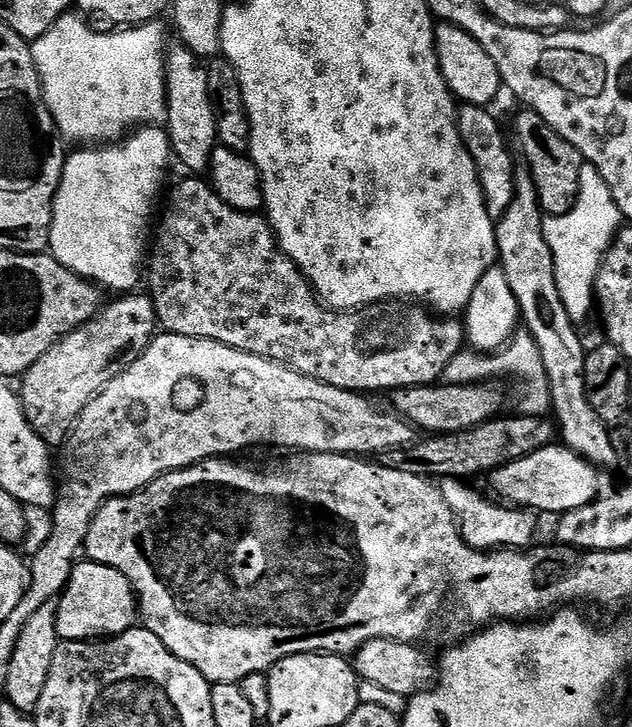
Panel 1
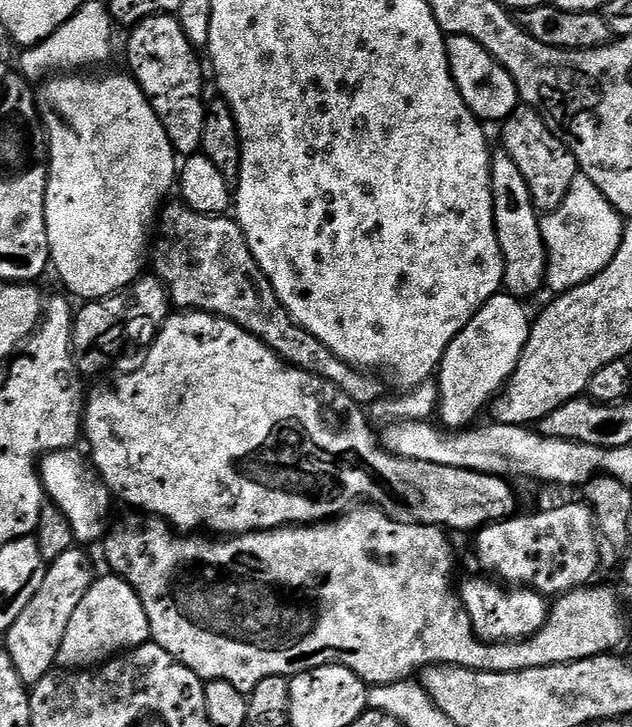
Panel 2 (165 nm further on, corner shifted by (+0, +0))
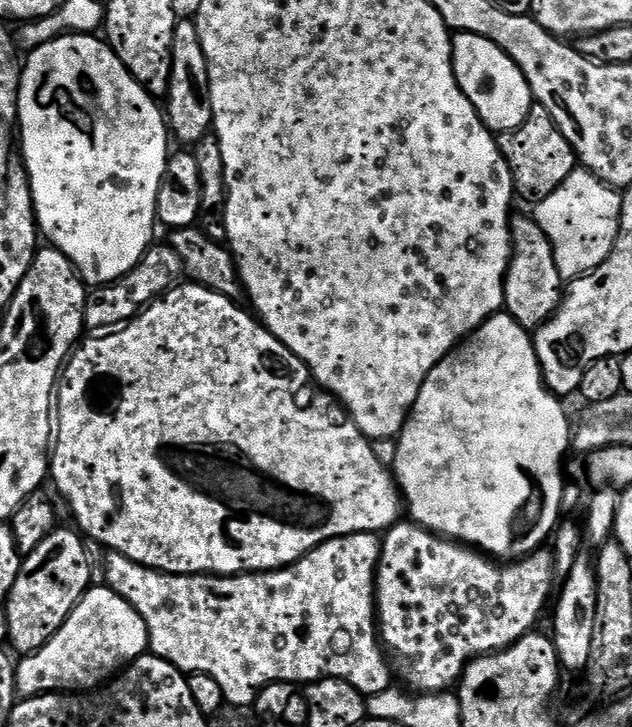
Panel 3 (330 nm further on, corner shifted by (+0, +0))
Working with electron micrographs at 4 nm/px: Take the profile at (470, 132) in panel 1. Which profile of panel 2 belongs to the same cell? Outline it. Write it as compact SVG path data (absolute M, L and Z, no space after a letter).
M503 150L492 152L490 182L498 246L504 259L504 288L509 296L517 298L532 296L540 287L542 289L545 287L548 274L548 251L540 229L541 217L530 198L526 178L522 178L514 158L510 158L508 152Z

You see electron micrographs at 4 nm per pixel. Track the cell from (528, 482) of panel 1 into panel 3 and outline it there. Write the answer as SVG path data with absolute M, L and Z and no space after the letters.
M181 282L181 283L179 283L179 284L177 284L177 285L176 285L176 287L175 287L175 288L171 288L171 290L169 290L169 291L168 291L168 292L166 292L166 293L164 293L164 295L163 295L163 296L161 296L161 297L160 297L160 299L158 299L158 300L154 300L154 301L152 301L152 303L151 303L151 304L149 304L149 305L148 305L148 307L147 307L147 308L145 308L145 309L144 309L144 311L143 311L143 312L141 312L141 313L140 313L140 315L139 315L139 316L137 316L137 317L136 317L136 319L135 319L135 320L130 320L130 321L128 321L128 323L127 323L127 324L125 324L125 325L123 325L123 327L121 327L121 328L120 328L120 329L119 329L119 330L112 330L112 331L109 331L109 332L112 332L112 333L110 333L110 334L109 334L109 336L96 336L96 337L94 337L94 338L93 338L93 340L88 340L88 341L86 341L86 340L87 340L87 339L85 339L85 340L84 340L84 341L83 341L83 343L81 343L81 344L80 344L80 345L79 345L79 347L77 347L77 348L76 348L76 349L75 349L75 351L73 351L73 353L72 353L72 355L71 355L71 356L69 356L69 358L68 358L68 362L67 362L67 364L65 364L65 365L64 365L64 367L63 367L63 369L62 369L62 375L61 375L61 377L60 377L60 379L59 379L59 381L58 381L58 395L57 395L57 396L56 396L56 397L55 397L55 400L54 400L54 449L53 449L53 452L52 452L52 453L51 453L51 456L50 456L50 480L51 480L51 483L53 483L53 482L54 482L54 483L56 483L56 488L57 488L57 490L58 490L58 491L60 491L60 492L61 492L61 494L62 494L62 495L64 495L64 496L65 496L65 498L66 498L66 499L68 499L68 504L69 504L69 506L70 506L70 507L72 507L72 512L73 512L73 514L74 514L74 515L76 515L76 520L77 520L77 522L78 522L78 523L80 523L80 525L78 525L78 528L79 528L79 531L80 531L80 532L81 532L81 533L83 533L83 535L85 535L85 536L90 536L90 537L92 537L92 538L93 538L93 539L95 539L95 540L96 540L96 541L97 541L97 542L99 542L99 543L100 543L100 544L101 544L101 545L103 545L103 547L104 547L104 548L105 548L105 549L108 549L108 550L115 550L115 551L117 551L117 552L120 552L120 553L121 553L121 554L122 554L122 555L124 555L124 556L125 556L125 557L126 557L126 558L128 558L128 559L132 559L132 560L133 560L133 561L134 561L134 562L135 562L135 563L138 563L138 564L140 564L140 565L141 565L141 566L147 566L147 564L150 564L150 565L151 565L151 566L152 566L152 567L154 567L154 568L162 568L162 569L163 569L163 570L164 570L164 571L166 571L166 572L176 572L176 573L172 573L172 574L177 574L177 575L178 575L178 576L179 576L179 577L181 577L181 576L240 576L240 575L242 575L242 574L243 574L243 573L244 573L244 572L275 572L275 571L276 571L276 569L277 569L277 568L287 568L287 567L288 567L288 565L290 565L290 564L293 564L293 563L294 563L294 562L298 562L298 561L299 561L299 560L301 560L301 559L302 559L302 558L303 558L303 557L304 557L304 555L305 555L305 554L307 554L307 552L312 552L312 551L313 551L313 550L314 550L314 549L315 549L315 548L317 548L317 547L318 547L318 546L322 546L322 545L323 545L323 544L325 544L325 543L326 543L326 542L330 542L330 541L331 541L331 540L333 540L333 539L334 539L334 538L342 538L342 537L343 537L343 536L349 536L349 535L350 535L350 534L358 534L358 533L359 533L359 532L375 532L375 533L377 533L377 534L380 534L380 533L383 533L383 532L384 532L384 531L385 531L385 530L387 530L387 529L389 529L389 528L391 528L391 527L392 527L392 525L393 525L393 524L395 524L395 523L397 523L397 521L399 521L399 520L400 520L400 519L401 519L401 516L402 516L402 495L401 495L401 491L400 491L400 489L399 489L399 487L398 487L398 485L397 485L397 482L396 482L396 477L395 477L395 475L393 475L393 473L392 473L392 472L391 472L391 471L390 471L390 468L389 468L389 465L388 465L388 468L387 468L387 466L386 466L386 465L384 465L384 464L383 464L383 462L382 462L382 461L380 461L380 456L379 456L379 454L378 454L378 453L376 453L376 452L375 452L375 450L374 450L374 449L372 449L372 448L375 448L375 447L374 447L374 444L373 444L373 441L371 441L371 440L369 440L369 439L368 439L368 437L366 437L366 436L364 436L364 434L363 434L363 432L362 432L362 430L361 430L361 429L360 429L360 427L359 427L359 426L357 426L357 424L355 424L355 423L354 423L354 421L352 421L352 415L350 415L350 414L349 414L349 413L348 413L348 410L347 410L347 408L345 408L345 407L344 407L344 405L343 405L343 404L341 404L341 403L340 403L340 401L339 401L339 400L337 400L337 399L336 399L336 397L335 397L335 396L333 396L333 395L331 395L331 394L320 394L320 395L322 395L322 396L316 396L316 397L314 397L314 398L313 398L313 400L312 400L312 401L310 401L310 402L309 402L309 404L308 404L308 405L306 405L306 406L305 406L305 408L304 408L304 396L303 396L303 394L302 394L302 393L300 393L300 391L302 391L302 390L303 390L303 388L304 388L304 387L306 387L306 386L307 386L307 384L308 384L308 380L309 380L309 382L310 382L310 373L309 373L309 370L308 370L308 368L307 368L307 367L306 367L306 366L305 366L305 365L304 365L304 363L303 363L303 362L302 362L302 358L298 358L298 357L297 357L297 356L296 356L296 355L294 355L294 353L292 353L292 352L291 352L291 350L290 350L290 349L288 349L288 348L287 348L287 346L286 346L286 345L284 345L284 343L283 343L283 342L281 342L281 340L279 340L279 339L278 339L278 338L274 338L274 334L273 334L273 333L272 333L272 332L271 332L271 330L270 330L270 329L269 329L269 328L265 328L265 327L264 327L264 325L263 325L263 324L261 324L261 323L260 323L260 321L259 321L259 319L257 319L257 317L256 317L256 316L255 316L255 315L253 315L253 313L252 313L252 312L251 312L251 311L249 311L249 309L248 309L248 308L247 308L247 307L245 307L245 308L246 308L246 309L244 309L244 308L239 308L239 306L238 306L238 305L236 305L236 304L235 304L235 303L236 303L236 302L237 302L237 301L236 301L236 300L235 300L235 299L233 299L233 297L231 297L231 296L223 296L223 294L221 294L221 293L220 293L220 292L216 292L216 291L214 291L214 290L213 290L213 289L212 289L212 288L208 288L208 287L207 287L207 286L206 286L206 285L205 285L205 284L197 284L197 283L195 283L195 282Z

